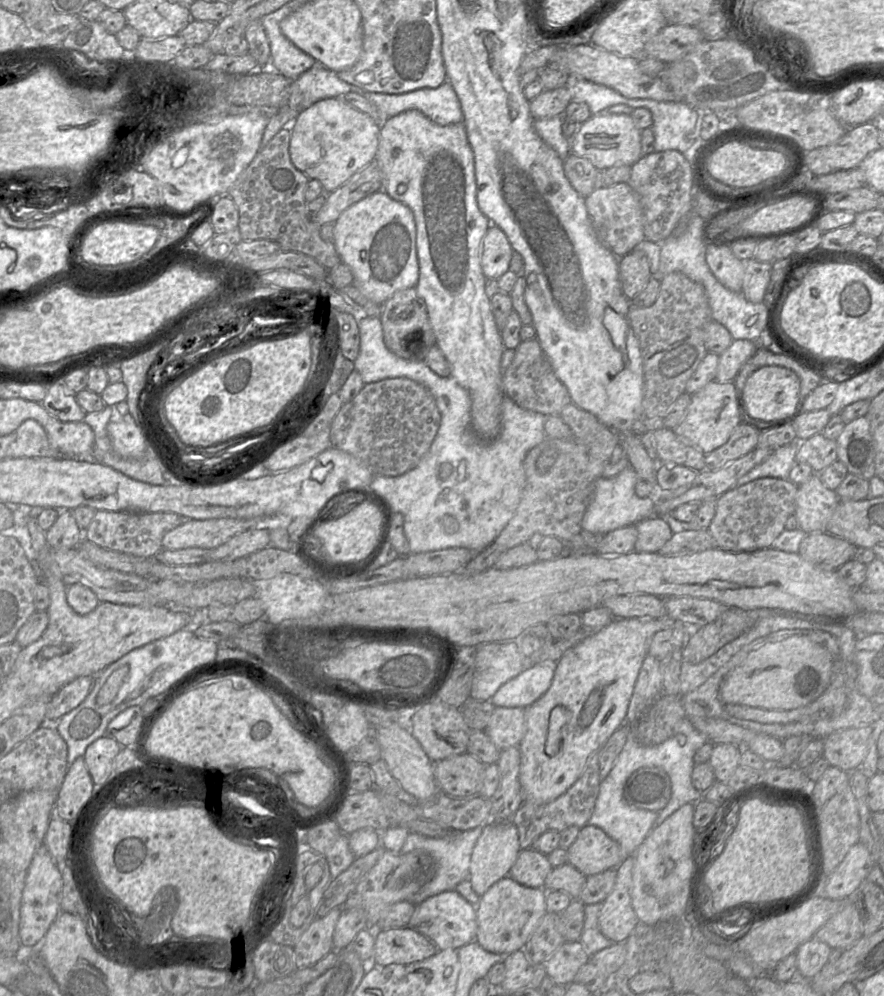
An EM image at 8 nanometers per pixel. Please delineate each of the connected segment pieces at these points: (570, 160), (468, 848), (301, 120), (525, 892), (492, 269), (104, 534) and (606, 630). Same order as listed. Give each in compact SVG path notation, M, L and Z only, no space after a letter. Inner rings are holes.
M570 153L564 160L564 173L572 187L584 198L594 188L595 175L599 171L588 159Z
M476 827L462 832L449 832L447 835L439 838L431 838L415 832L409 832L400 852L427 853L434 861L434 877L416 894L411 896L409 900L404 901L410 901L414 905L418 905L429 897L444 891L455 890L460 882L468 879L471 855L482 830L483 827Z
M341 97L317 101L302 111L291 123L289 155L292 164L309 179L318 180L324 193L330 193L348 181L353 174L373 162L376 157L381 125L367 114L345 103Z
M506 876L496 882L481 896L476 905L477 936L481 947L489 952L507 956L523 950L530 936L538 927L546 911L547 891L544 888L529 888Z
M492 223L483 240L481 267L484 276L498 280L509 270L513 252L504 231Z
M97 510L89 526L83 530L83 539L102 548L140 558L154 558L163 550L162 539L172 529L184 524L189 518L173 512L129 512Z
M668 617L664 618L613 618L604 627L594 630L576 646L568 649L557 662L557 668L548 691L537 701L531 704L525 710L526 732L518 745L521 754L521 764L519 772L519 781L523 792L523 802L547 803L555 800L565 793L581 776L589 755L600 750L608 741L610 736L626 722L628 705L633 694L634 686L638 678L644 658L648 654L650 642L658 631L668 625L672 625L674 620Z

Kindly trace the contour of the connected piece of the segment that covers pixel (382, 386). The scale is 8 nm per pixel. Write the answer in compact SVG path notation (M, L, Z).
M388 378L365 384L359 394L344 403L330 426L331 446L367 465L374 475L400 476L415 468L430 449L441 421L436 401L427 388L405 378Z

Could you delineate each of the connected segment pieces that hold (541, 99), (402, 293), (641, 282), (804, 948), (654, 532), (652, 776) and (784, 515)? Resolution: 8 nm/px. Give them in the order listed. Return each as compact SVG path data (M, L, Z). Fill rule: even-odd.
M567 86L553 90L543 90L530 101L531 115L534 120L562 116L571 99L572 94Z
M415 288L397 291L382 305L380 321L384 343L389 351L408 361L423 361L429 349L436 345L425 303Z
M632 250L619 258L619 278L623 294L633 299L644 290L652 274L644 252Z
M812 937L798 947L797 957L798 977L802 980L811 980L828 962L832 948Z
M652 516L635 524L638 535L634 551L640 553L658 553L672 537L673 532L663 516Z
M659 767L639 768L627 779L623 797L631 806L659 812L671 797L670 778Z
M767 477L733 487L723 493L716 500L716 513L707 529L716 547L731 552L752 552L771 547L773 541L785 530L788 517L795 513L797 487L790 479Z

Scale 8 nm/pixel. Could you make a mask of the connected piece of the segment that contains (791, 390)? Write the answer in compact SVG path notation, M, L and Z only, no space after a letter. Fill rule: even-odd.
M763 366L749 377L743 389L743 400L749 414L761 423L775 421L776 424L786 420L794 411L800 399L800 379L791 369L783 366Z

